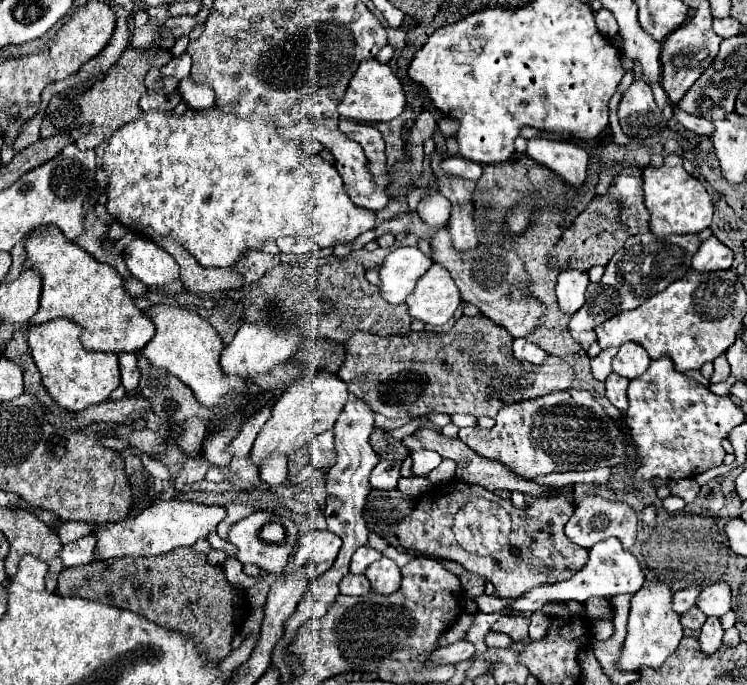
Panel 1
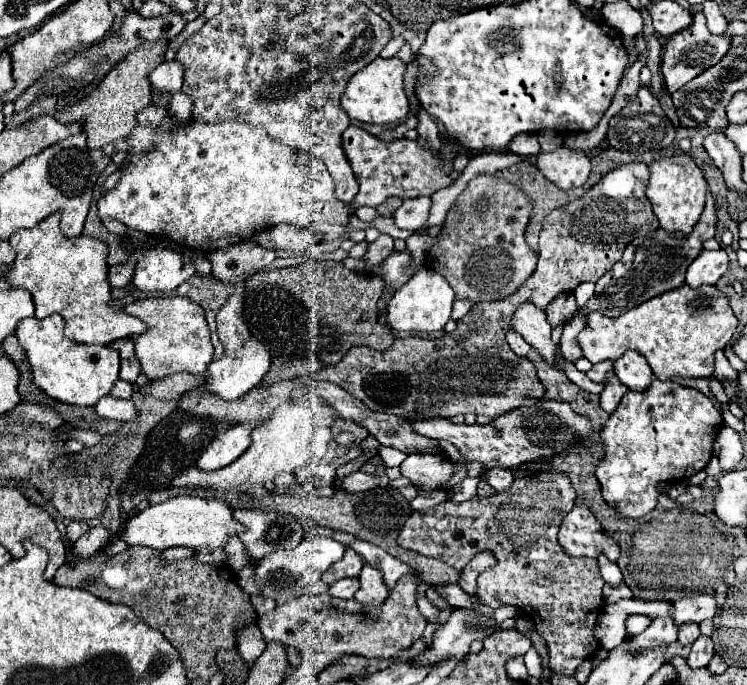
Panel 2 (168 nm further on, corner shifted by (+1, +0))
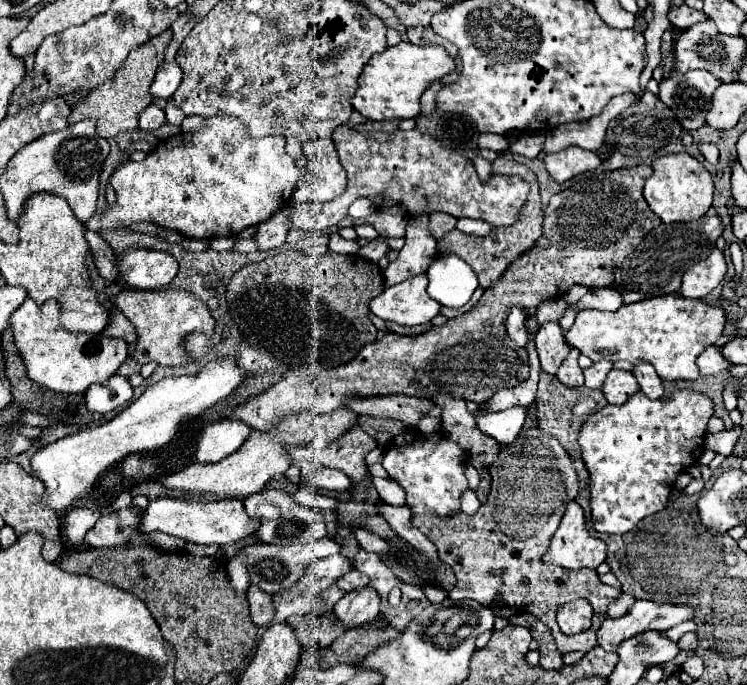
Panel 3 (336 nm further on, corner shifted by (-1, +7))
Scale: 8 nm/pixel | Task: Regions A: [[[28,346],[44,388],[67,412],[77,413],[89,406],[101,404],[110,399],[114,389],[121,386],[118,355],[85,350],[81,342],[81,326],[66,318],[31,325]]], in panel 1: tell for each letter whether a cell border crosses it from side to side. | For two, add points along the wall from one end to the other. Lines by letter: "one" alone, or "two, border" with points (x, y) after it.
A: one

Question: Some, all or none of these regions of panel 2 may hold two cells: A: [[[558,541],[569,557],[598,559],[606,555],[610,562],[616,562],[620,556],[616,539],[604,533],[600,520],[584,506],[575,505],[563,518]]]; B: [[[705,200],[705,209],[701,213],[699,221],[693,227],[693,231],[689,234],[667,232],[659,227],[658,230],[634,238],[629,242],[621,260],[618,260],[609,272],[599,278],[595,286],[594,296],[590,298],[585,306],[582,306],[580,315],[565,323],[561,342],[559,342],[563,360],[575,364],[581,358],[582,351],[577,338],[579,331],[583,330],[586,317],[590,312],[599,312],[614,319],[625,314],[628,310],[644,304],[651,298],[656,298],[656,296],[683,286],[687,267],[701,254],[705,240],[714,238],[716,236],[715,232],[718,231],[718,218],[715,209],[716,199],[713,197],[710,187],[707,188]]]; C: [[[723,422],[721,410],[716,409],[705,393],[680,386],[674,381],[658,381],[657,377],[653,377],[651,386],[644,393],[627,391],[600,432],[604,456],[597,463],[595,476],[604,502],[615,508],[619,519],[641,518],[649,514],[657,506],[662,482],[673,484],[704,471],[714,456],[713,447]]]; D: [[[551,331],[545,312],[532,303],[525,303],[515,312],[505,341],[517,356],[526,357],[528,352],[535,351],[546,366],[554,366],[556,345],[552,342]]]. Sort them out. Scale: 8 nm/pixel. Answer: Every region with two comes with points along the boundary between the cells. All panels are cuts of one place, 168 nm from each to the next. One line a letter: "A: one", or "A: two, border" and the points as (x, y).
A: one
B: one
C: one
D: two, border (510, 329), (514, 329), (532, 350)

